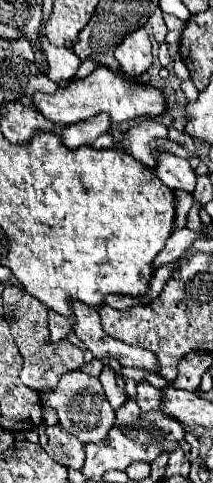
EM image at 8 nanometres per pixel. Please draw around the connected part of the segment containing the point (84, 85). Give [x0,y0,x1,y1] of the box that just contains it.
[33,67,165,125]

